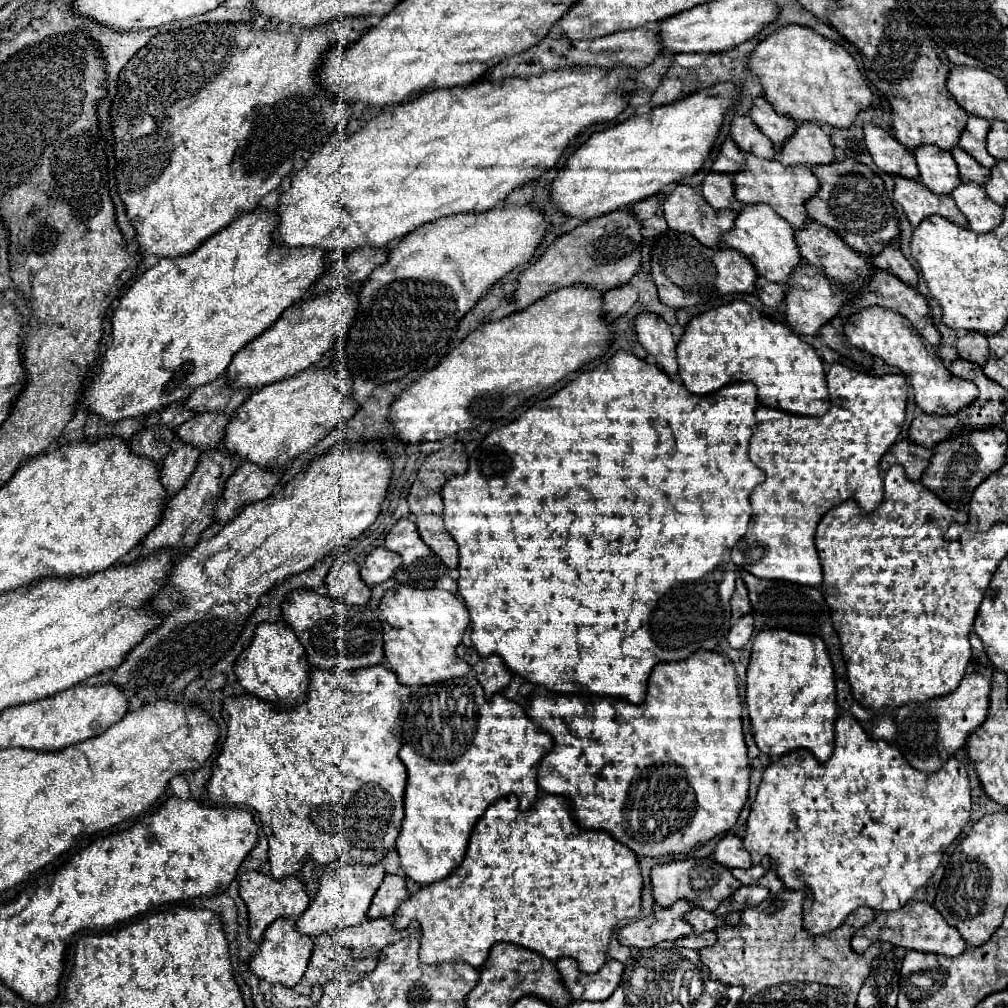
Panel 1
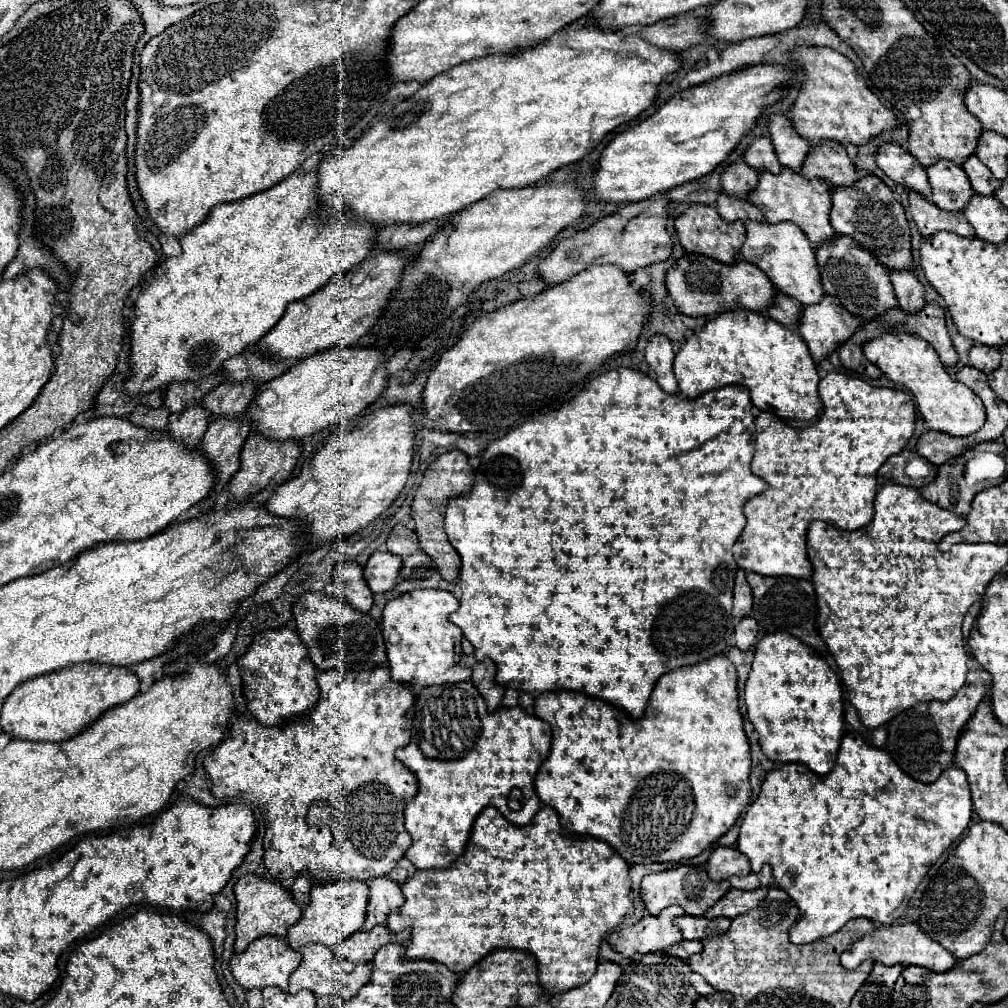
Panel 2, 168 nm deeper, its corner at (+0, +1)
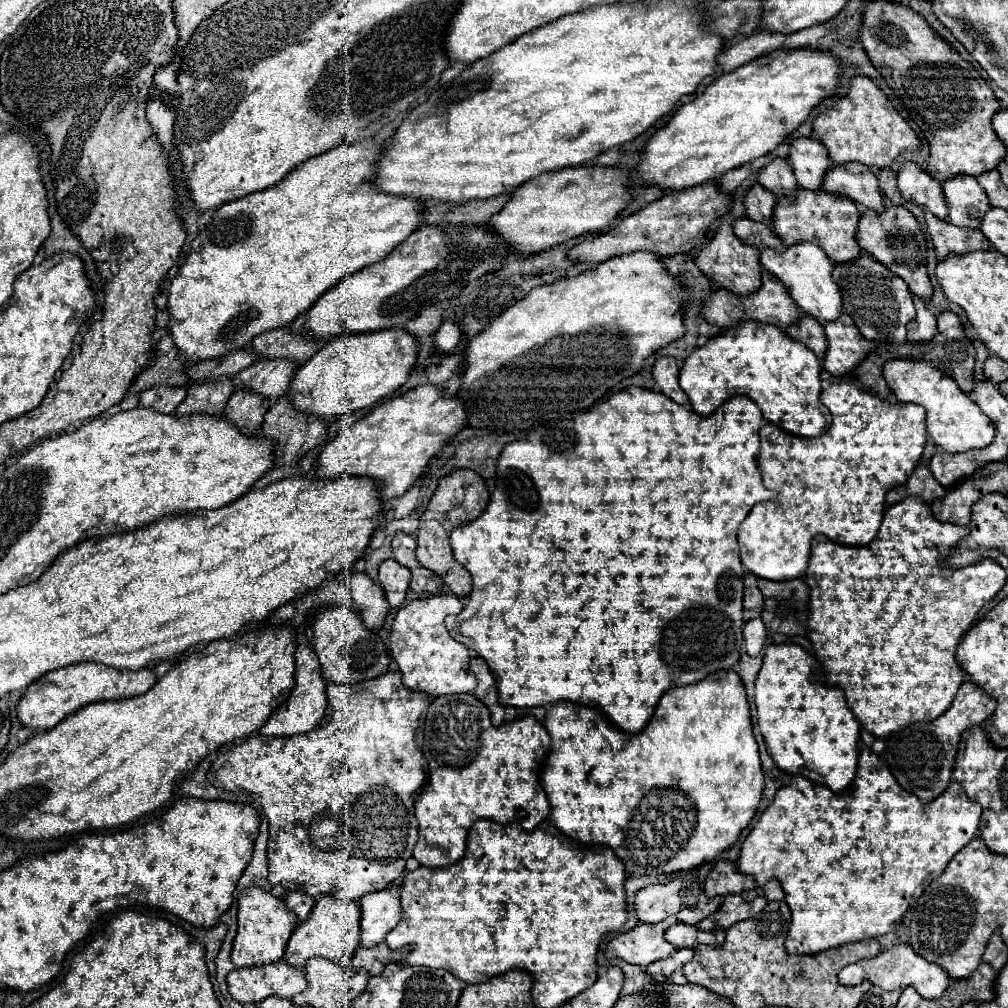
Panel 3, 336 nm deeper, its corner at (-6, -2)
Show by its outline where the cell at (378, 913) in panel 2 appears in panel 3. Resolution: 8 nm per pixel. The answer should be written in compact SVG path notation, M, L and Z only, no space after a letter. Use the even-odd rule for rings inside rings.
M376 890L364 894L360 898L360 910L360 936L366 948L384 942L386 934L402 920L400 896L390 890Z

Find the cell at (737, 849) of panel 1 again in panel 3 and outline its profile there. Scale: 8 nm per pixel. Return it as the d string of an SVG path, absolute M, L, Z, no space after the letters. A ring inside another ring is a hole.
M720 860L714 864L712 872L706 878L706 894L712 896L726 896L726 894L740 894L748 888L748 884L756 886L756 880L750 874L742 874L736 866L736 862Z

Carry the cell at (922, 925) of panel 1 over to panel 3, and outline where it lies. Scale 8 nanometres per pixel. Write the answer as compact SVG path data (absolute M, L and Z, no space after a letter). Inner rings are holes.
M904 942L894 944L888 950L882 950L874 958L858 960L858 962L842 968L842 972L838 974L838 980L840 980L840 984L846 984L846 986L854 986L854 984L860 984L862 980L870 980L872 984L876 984L876 986L880 986L884 990L896 990L896 988L904 988L904 986L914 986L922 996L926 996L930 1000L942 996L942 992L950 984L950 976L946 974L946 970L942 966L928 962L918 952L914 952L910 944L904 944Z

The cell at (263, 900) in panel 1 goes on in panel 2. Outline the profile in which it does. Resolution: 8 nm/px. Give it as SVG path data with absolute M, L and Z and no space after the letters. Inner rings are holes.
M244 875L234 885L234 895L238 901L236 907L236 941L234 951L244 951L252 941L264 937L264 935L276 935L286 937L286 931L290 925L294 925L302 917L302 909L292 899L290 891L286 891L276 881L264 881L256 875Z

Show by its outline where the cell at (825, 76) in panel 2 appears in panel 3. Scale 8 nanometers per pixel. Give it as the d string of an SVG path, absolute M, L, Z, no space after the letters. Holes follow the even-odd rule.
M852 76L850 94L840 96L834 104L814 118L814 136L826 146L834 164L862 162L866 166L884 168L904 150L916 150L920 140L908 122L894 110L886 94L866 76Z

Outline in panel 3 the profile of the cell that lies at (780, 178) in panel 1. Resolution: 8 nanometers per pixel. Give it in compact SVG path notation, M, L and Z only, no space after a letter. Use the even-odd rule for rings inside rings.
M798 188L796 198L782 196L774 206L772 230L784 240L786 246L798 242L814 242L818 244L832 262L848 262L862 254L862 248L856 242L856 228L858 228L860 210L852 200L846 196L830 194L826 190L806 190Z

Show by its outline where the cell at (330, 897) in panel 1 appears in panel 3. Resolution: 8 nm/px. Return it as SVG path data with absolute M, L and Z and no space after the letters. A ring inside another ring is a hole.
M322 896L314 904L310 916L296 926L286 948L286 962L302 968L308 958L322 956L326 960L338 960L340 956L354 956L360 946L360 904L342 902L334 896Z

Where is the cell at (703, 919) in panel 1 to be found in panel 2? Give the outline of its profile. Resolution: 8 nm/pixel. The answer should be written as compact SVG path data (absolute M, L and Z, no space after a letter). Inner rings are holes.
M682 915L676 917L676 927L682 931L684 939L696 939L704 941L710 935L722 935L728 931L730 919L718 917L718 919L706 919L706 917L690 917Z

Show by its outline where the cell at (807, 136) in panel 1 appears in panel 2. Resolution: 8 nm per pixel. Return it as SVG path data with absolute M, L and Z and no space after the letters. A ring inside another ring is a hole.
M826 141L812 147L802 165L802 175L806 179L824 179L834 187L850 187L858 181L858 171L848 157L844 145Z

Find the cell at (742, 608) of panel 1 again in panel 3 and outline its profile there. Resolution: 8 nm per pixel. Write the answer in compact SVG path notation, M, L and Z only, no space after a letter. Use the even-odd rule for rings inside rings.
M746 572L744 574L744 612L742 612L744 622L758 618L762 614L762 608L764 608L764 596L756 586L756 576L752 572Z

